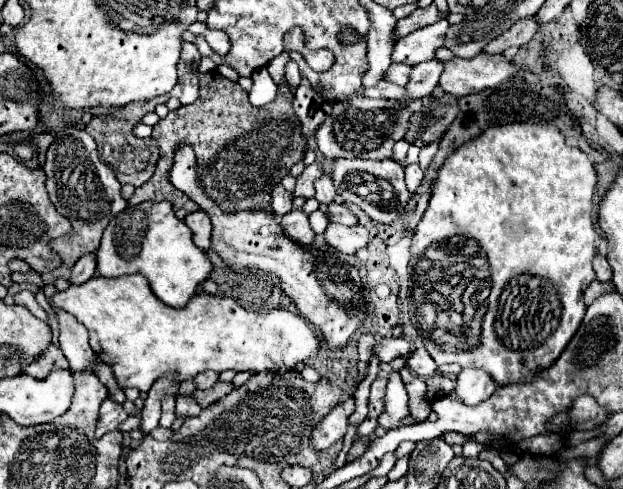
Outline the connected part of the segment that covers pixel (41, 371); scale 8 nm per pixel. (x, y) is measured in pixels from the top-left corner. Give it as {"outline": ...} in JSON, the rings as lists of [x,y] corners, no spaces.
{"outline":[[[52,344],[48,348],[48,352],[44,356],[40,356],[40,360],[36,364],[28,364],[28,368],[24,368],[24,374],[44,380],[44,378],[48,378],[48,374],[52,370],[70,370],[68,360],[64,358],[60,346],[56,346],[56,344]]]}

